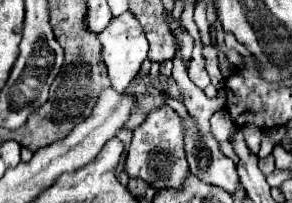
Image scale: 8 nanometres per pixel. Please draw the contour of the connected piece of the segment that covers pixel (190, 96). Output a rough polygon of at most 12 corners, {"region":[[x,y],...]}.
{"region":[[181,44],[173,58],[173,78],[185,94],[185,106],[201,134],[209,134],[209,118],[225,106],[225,92],[205,96],[187,76]]}

